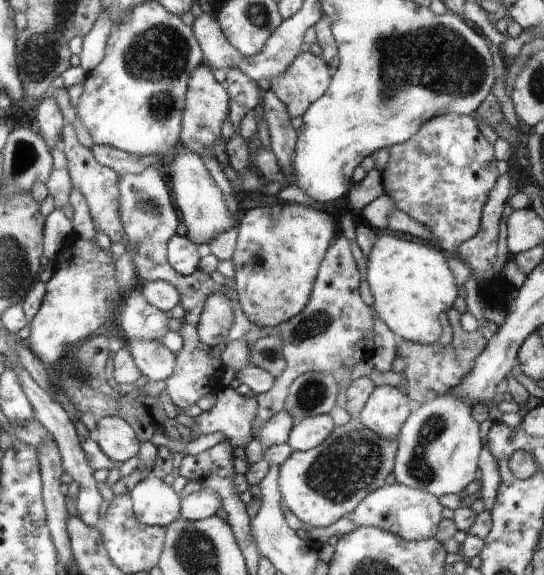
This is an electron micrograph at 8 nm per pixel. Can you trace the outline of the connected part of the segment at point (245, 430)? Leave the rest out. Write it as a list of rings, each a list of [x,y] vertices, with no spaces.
[[[221,386],[216,390],[216,398],[217,403],[211,410],[193,418],[188,441],[219,432],[227,437],[233,450],[245,449],[255,437],[252,429],[258,410],[256,397],[240,395],[231,387]]]

